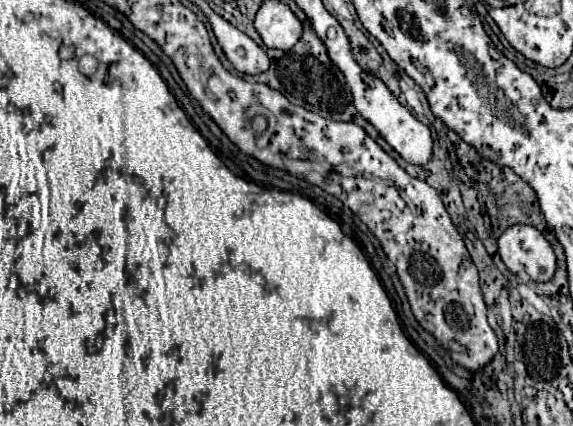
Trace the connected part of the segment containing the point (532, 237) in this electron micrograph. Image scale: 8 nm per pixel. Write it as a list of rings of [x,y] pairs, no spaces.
[[[508,227],[498,239],[498,253],[512,273],[526,271],[534,281],[550,281],[554,275],[556,255],[534,227]]]

